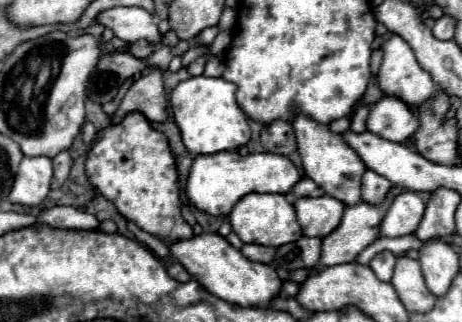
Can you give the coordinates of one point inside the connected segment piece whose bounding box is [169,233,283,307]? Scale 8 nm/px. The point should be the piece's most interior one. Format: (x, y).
(221, 268)

